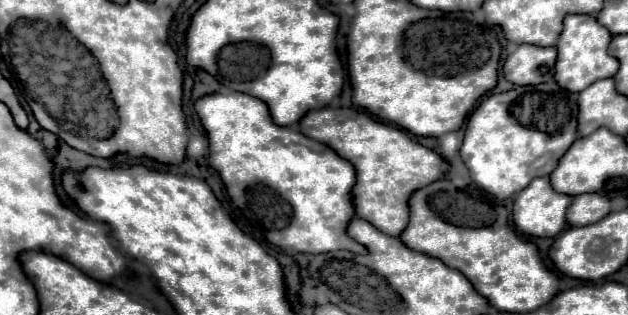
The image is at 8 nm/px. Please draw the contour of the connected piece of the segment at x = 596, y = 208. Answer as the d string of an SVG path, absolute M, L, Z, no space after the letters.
M583 193L579 197L573 197L571 205L567 207L567 223L571 227L575 225L593 225L595 221L601 221L609 213L609 199L597 193Z

